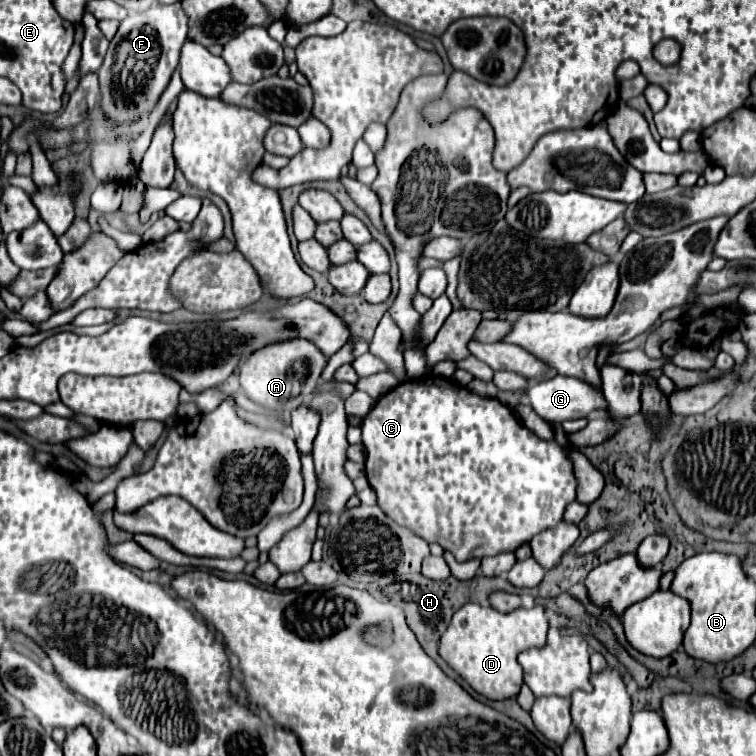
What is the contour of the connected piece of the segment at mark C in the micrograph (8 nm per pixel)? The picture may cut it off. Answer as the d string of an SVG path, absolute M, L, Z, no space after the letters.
M430 374L430 376L422 376L422 380L408 380L398 384L394 390L384 394L374 404L374 408L362 418L360 430L362 430L362 444L366 448L366 476L372 490L376 492L378 506L382 508L382 512L386 512L386 516L390 516L396 524L412 528L412 532L416 536L422 536L428 544L432 542L440 544L444 550L452 552L458 562L484 558L484 556L498 556L502 552L516 552L516 548L520 548L522 544L528 544L538 532L544 532L546 528L552 528L554 524L558 524L564 516L566 506L576 500L578 482L574 476L574 466L562 446L558 446L554 440L538 438L532 430L522 426L512 414L512 410L500 400L472 394L464 386L448 382L448 378L442 378L442 376Z

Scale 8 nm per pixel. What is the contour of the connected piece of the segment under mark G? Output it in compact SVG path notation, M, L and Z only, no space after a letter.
M554 376L550 380L542 380L538 384L532 384L528 390L530 406L534 412L544 418L546 422L564 422L564 420L574 420L574 418L588 418L592 412L606 412L606 400L602 396L600 388L590 388L586 386L584 380L574 380L570 376Z

